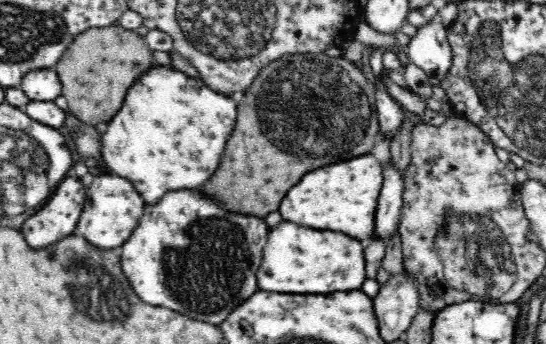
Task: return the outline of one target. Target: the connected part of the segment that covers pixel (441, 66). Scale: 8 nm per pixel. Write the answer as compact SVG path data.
M438 20L422 24L409 40L407 61L413 62L428 76L430 84L440 86L452 66L452 51L447 39L447 28Z

